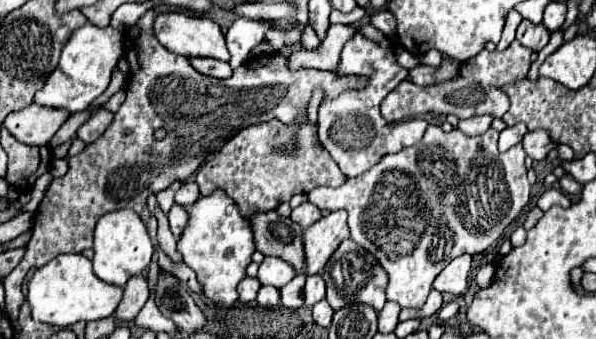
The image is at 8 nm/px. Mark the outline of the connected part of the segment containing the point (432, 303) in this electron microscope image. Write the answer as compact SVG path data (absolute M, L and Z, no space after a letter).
M431 290L431 294L429 294L427 302L423 304L423 308L419 308L419 310L401 310L399 320L409 320L409 318L427 318L427 316L435 314L441 306L443 306L443 296L441 296L441 292Z

